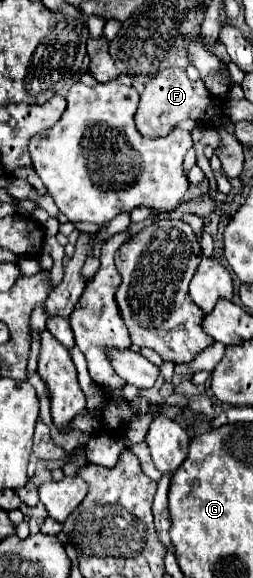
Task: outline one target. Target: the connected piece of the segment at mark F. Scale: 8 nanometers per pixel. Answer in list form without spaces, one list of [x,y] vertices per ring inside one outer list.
[[[172,68],[172,70],[160,72],[154,80],[146,84],[140,96],[134,122],[136,122],[138,132],[142,132],[142,136],[158,138],[158,136],[166,136],[168,130],[172,130],[180,122],[180,118],[192,118],[198,122],[218,126],[220,124],[218,114],[222,114],[222,100],[212,98],[208,90],[204,88],[202,80],[190,80],[184,70]]]

